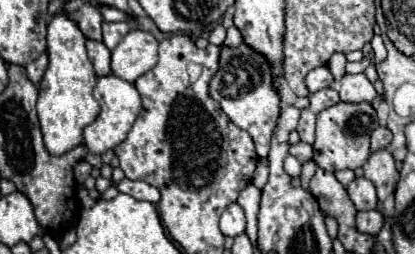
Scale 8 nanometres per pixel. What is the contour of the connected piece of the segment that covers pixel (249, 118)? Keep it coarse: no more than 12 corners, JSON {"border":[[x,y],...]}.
{"border":[[222,46],[210,96],[260,158],[280,118],[268,58]]}

